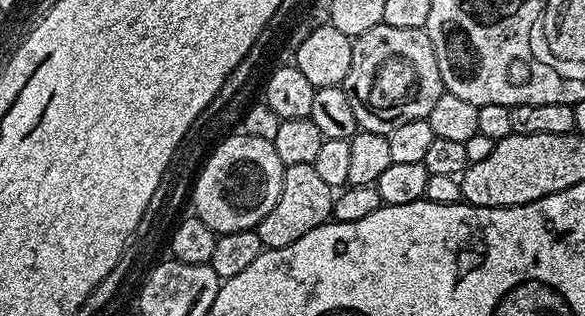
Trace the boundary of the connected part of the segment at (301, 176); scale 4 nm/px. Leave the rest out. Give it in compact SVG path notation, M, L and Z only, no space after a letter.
M314 164L284 166L281 196L277 196L277 204L273 204L273 212L269 212L269 216L265 216L265 220L261 220L257 227L261 244L266 249L276 250L301 240L305 232L313 232L313 228L332 221L331 209L335 207L335 199L333 187L325 184L325 180L321 180L321 175L317 173Z

